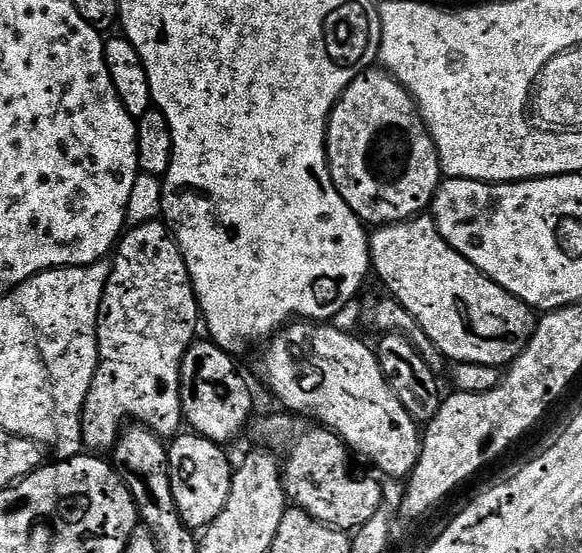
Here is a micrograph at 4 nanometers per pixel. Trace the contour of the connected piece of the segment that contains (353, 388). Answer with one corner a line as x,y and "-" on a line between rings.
324,321
285,326
264,351
268,387
290,410
313,415
317,424
335,431
353,452
361,451
378,470
385,471
385,476
403,480
418,465
421,428
390,389
375,350
332,326
336,325

